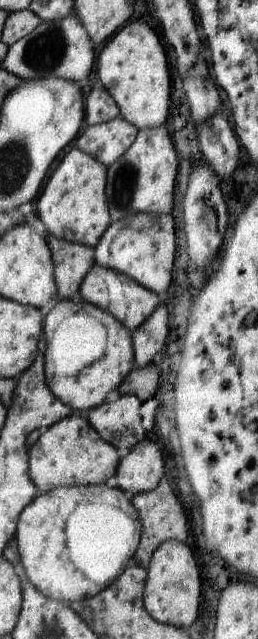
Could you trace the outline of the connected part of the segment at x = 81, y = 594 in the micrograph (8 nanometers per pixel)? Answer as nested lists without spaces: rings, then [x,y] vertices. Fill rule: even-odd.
[[[110,483],[90,486],[58,487],[42,493],[20,513],[16,540],[20,560],[29,584],[46,598],[60,602],[84,600],[96,596],[102,589],[112,586],[126,565],[132,563],[138,548],[140,526],[132,508],[131,496]]]

